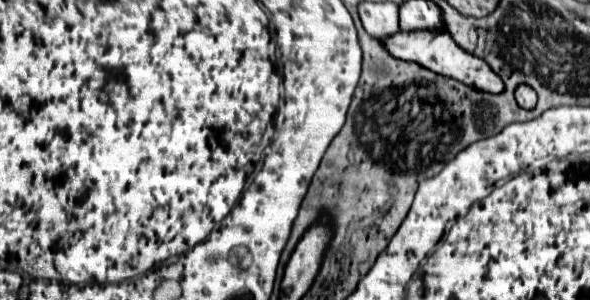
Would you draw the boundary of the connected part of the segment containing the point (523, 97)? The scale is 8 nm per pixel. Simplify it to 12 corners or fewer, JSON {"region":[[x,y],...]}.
{"region":[[519,84],[515,100],[521,108],[533,108],[537,94],[531,86]]}

